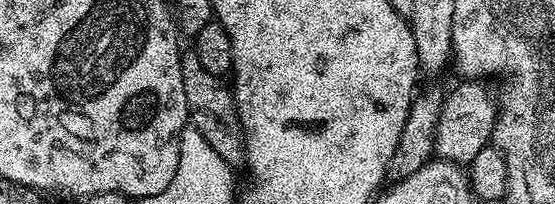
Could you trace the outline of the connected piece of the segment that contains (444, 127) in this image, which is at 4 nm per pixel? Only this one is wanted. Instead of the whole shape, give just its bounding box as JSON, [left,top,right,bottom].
[433,80,499,164]

